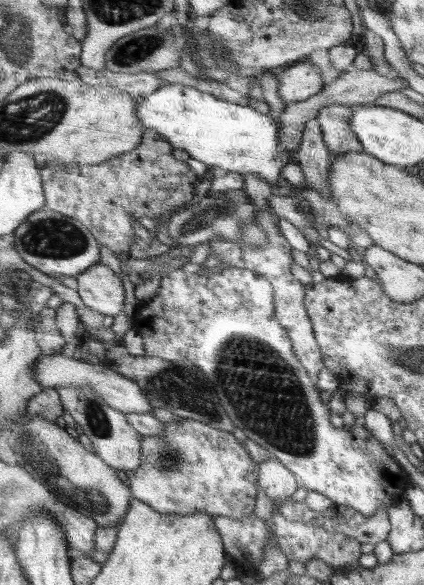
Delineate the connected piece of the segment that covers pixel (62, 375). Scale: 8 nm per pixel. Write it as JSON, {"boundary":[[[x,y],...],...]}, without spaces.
{"boundary":[[[61,353],[56,355],[44,355],[33,366],[33,377],[42,389],[58,389],[61,386],[89,386],[105,400],[112,408],[124,413],[150,413],[153,406],[144,397],[138,384],[133,380],[107,369],[102,364],[90,364],[74,358],[66,358]]]}

